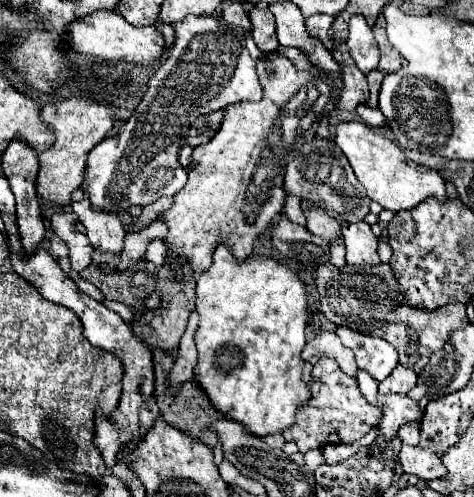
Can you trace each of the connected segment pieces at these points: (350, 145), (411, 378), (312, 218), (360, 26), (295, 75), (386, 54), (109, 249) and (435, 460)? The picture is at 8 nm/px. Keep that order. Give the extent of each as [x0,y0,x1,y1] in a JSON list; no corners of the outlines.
[[335,122,447,212],[379,366,417,394],[303,202,341,242],[347,16,379,76],[159,52,343,272],[375,16,407,72],[71,200,125,254],[399,446,447,480]]

